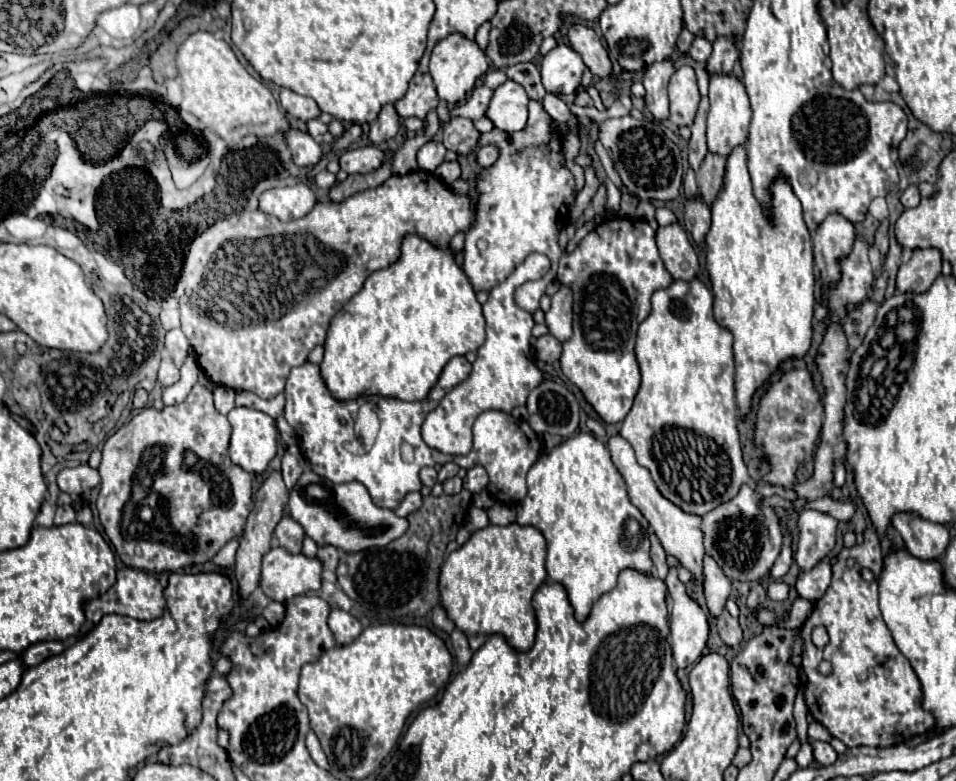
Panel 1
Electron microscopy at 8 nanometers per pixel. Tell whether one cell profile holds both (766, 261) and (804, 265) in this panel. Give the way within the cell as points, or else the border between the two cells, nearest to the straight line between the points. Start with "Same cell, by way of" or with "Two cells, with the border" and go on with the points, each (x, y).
Same cell, by way of (785, 261)

